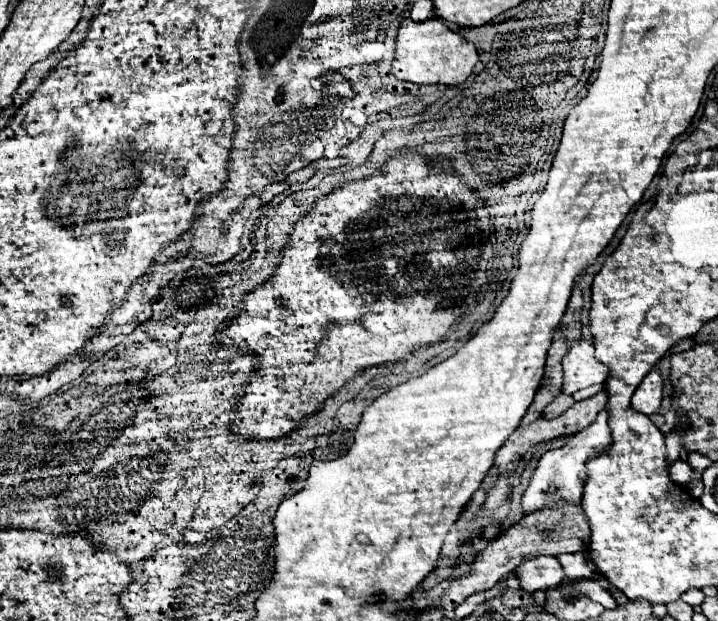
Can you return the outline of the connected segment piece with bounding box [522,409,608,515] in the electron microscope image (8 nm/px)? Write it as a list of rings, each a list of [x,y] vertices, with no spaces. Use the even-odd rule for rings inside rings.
[[[602,409],[598,413],[598,417],[582,431],[578,431],[576,435],[572,435],[568,439],[568,443],[560,449],[550,449],[546,451],[540,461],[538,461],[538,467],[522,495],[522,509],[524,509],[524,515],[530,515],[530,513],[536,513],[536,511],[542,511],[546,509],[546,505],[552,505],[552,503],[568,503],[568,505],[580,505],[580,497],[582,497],[582,491],[584,491],[584,483],[588,479],[588,459],[592,455],[600,455],[604,451],[608,451],[608,421],[606,421],[608,413],[606,409]],[[550,487],[556,487],[554,491],[550,491]]]

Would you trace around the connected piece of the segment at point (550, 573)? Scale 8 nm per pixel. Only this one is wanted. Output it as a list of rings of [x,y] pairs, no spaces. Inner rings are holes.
[[[534,557],[524,561],[514,569],[516,579],[520,581],[520,589],[526,593],[534,593],[538,589],[546,591],[556,587],[564,579],[564,569],[556,557]]]

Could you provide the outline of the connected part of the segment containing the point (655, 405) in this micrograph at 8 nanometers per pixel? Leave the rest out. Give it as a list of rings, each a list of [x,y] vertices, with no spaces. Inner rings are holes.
[[[654,367],[634,391],[632,409],[644,415],[652,415],[660,409],[660,403],[662,403],[662,375],[660,369]]]

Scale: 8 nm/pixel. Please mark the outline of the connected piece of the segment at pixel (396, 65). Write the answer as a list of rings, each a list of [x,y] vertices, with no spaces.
[[[402,19],[400,31],[396,37],[396,55],[392,63],[392,73],[410,83],[420,83],[420,85],[432,85],[432,83],[444,83],[448,87],[456,87],[464,83],[474,65],[478,63],[478,51],[474,43],[468,39],[460,37],[458,33],[444,29],[440,33],[434,33],[438,25],[426,25],[426,23],[416,23],[412,19]]]

